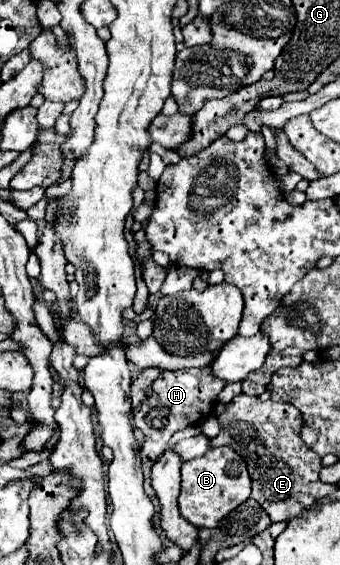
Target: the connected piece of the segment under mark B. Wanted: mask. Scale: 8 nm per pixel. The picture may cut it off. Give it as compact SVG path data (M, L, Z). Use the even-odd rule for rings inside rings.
M211 447L203 457L191 459L181 467L181 495L179 509L181 515L195 527L217 527L217 523L247 501L251 495L251 479L245 461L231 447Z

